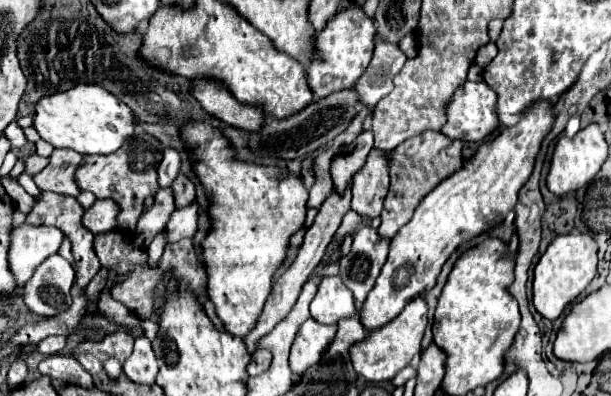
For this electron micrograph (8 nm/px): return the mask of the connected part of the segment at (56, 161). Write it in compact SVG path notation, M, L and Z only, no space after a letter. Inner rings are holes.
M53 150L49 164L41 170L41 174L33 177L34 182L43 191L57 192L63 196L79 196L79 186L75 184L75 170L81 164L83 154L75 150Z

